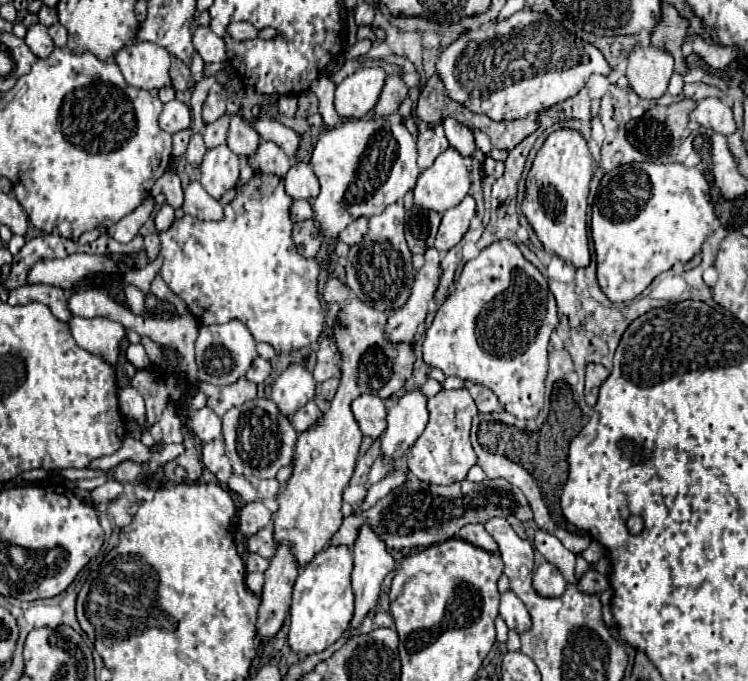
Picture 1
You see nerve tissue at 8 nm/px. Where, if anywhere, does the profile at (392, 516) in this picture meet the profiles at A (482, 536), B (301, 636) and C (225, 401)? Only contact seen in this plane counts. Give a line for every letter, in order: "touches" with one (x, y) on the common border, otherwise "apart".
A: touches (467, 524)
B: touches (341, 544)
C: apart

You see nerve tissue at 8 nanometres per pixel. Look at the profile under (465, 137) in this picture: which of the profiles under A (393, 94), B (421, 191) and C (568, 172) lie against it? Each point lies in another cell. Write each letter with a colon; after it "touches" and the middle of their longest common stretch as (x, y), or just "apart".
A: apart
B: touches (457, 151)
C: apart

